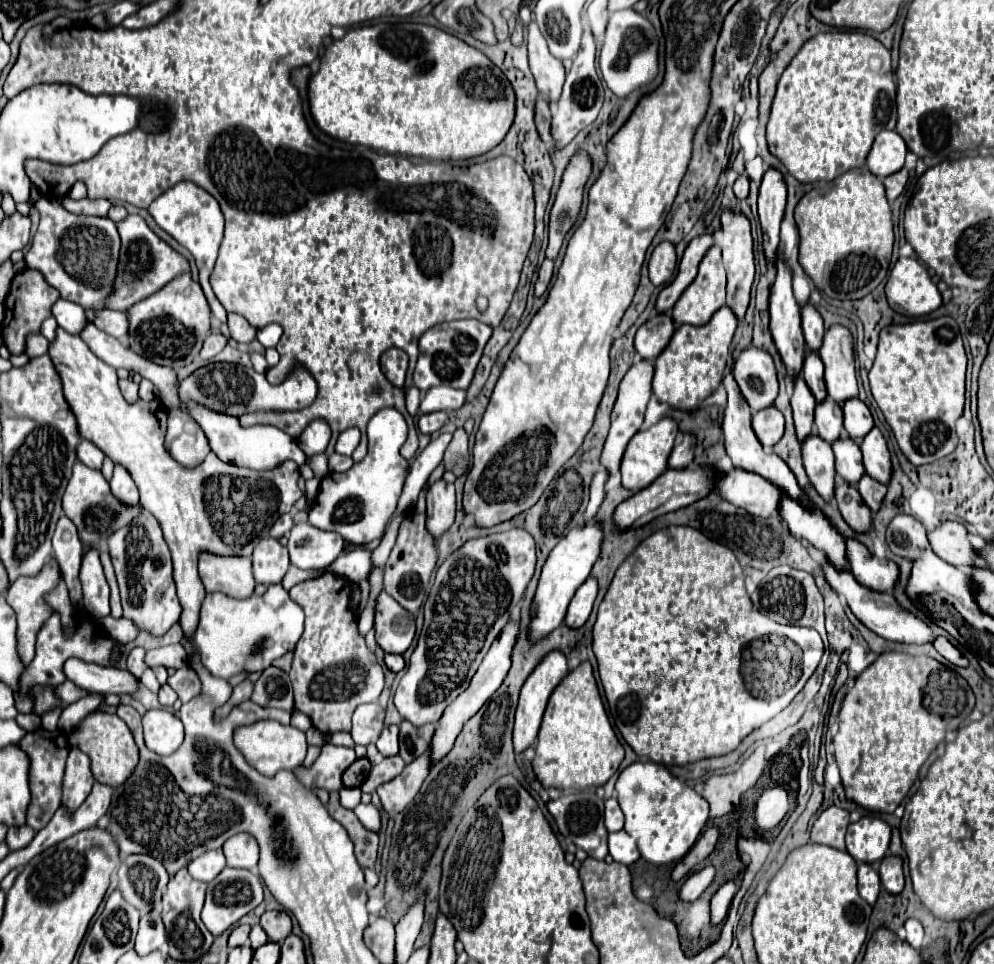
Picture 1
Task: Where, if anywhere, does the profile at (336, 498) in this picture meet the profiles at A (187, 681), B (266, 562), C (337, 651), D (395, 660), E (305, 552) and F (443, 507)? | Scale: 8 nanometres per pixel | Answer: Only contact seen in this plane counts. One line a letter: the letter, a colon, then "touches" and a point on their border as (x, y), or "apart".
A: apart
B: apart
C: apart
D: apart
E: touches (326, 530)
F: apart

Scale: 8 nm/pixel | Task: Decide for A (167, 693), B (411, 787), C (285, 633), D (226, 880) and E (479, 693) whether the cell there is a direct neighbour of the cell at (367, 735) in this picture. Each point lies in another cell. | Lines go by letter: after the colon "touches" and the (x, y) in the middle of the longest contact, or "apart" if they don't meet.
A: apart
B: apart
C: apart
D: apart
E: apart

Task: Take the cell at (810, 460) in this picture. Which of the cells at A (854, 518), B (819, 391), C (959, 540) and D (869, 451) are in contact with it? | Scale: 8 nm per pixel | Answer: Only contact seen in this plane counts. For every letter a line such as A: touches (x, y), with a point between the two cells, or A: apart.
A: touches (834, 489)
B: apart
C: apart
D: apart

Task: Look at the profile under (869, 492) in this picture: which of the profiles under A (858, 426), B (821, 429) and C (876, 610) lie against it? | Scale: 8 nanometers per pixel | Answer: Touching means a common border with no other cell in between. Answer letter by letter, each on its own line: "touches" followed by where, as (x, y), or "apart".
A: apart
B: apart
C: apart

